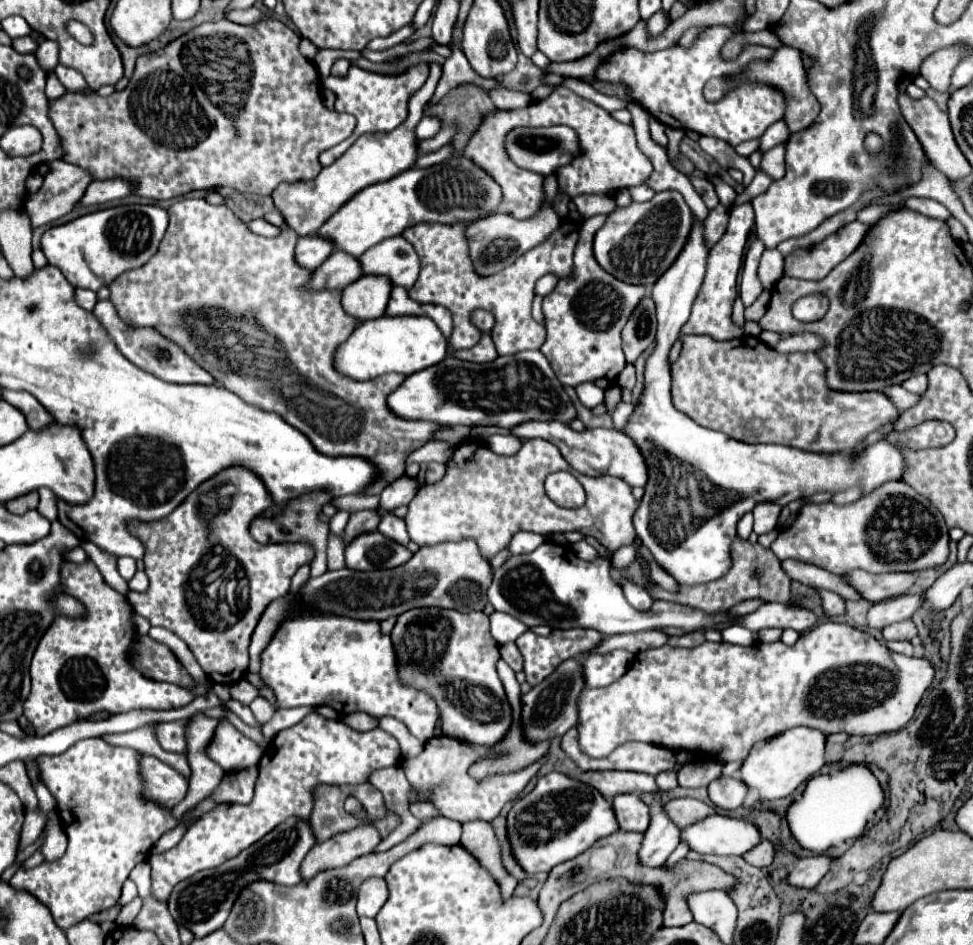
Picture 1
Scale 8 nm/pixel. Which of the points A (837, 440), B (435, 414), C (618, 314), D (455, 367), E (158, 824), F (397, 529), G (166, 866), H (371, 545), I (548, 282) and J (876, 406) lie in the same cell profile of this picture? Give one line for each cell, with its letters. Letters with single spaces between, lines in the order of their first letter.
A J
B D
C
E
F
G
H
I

